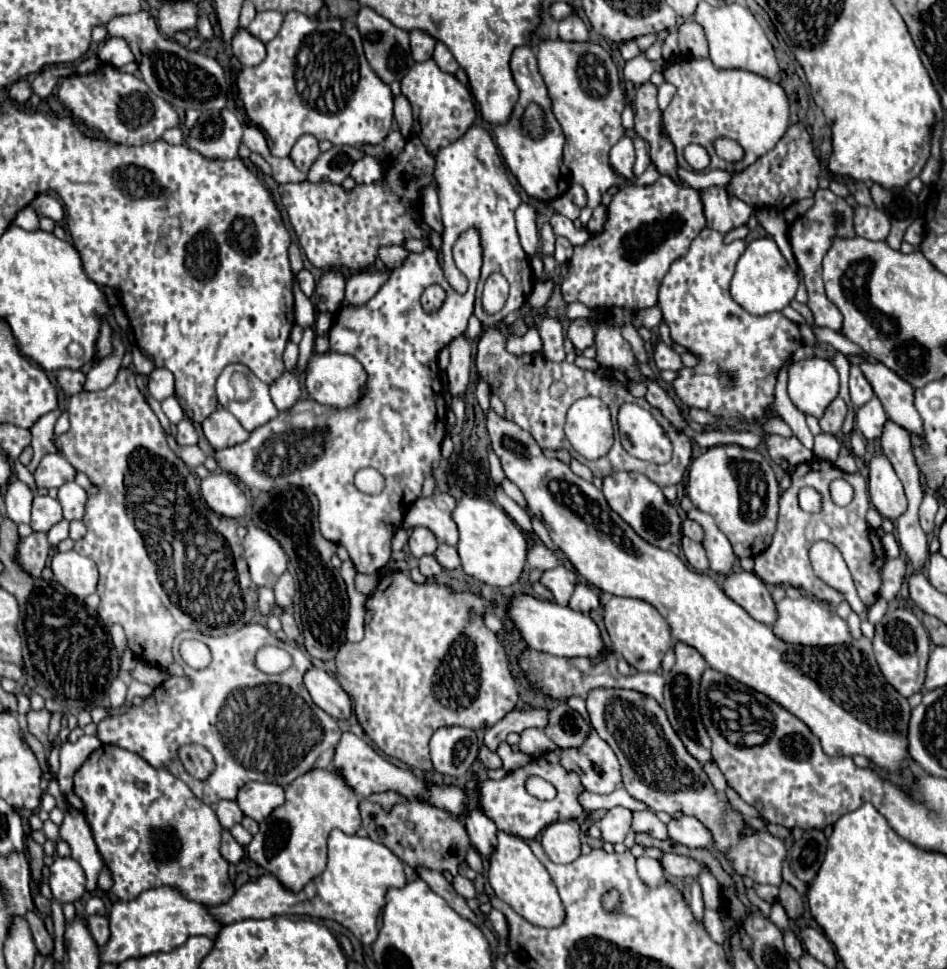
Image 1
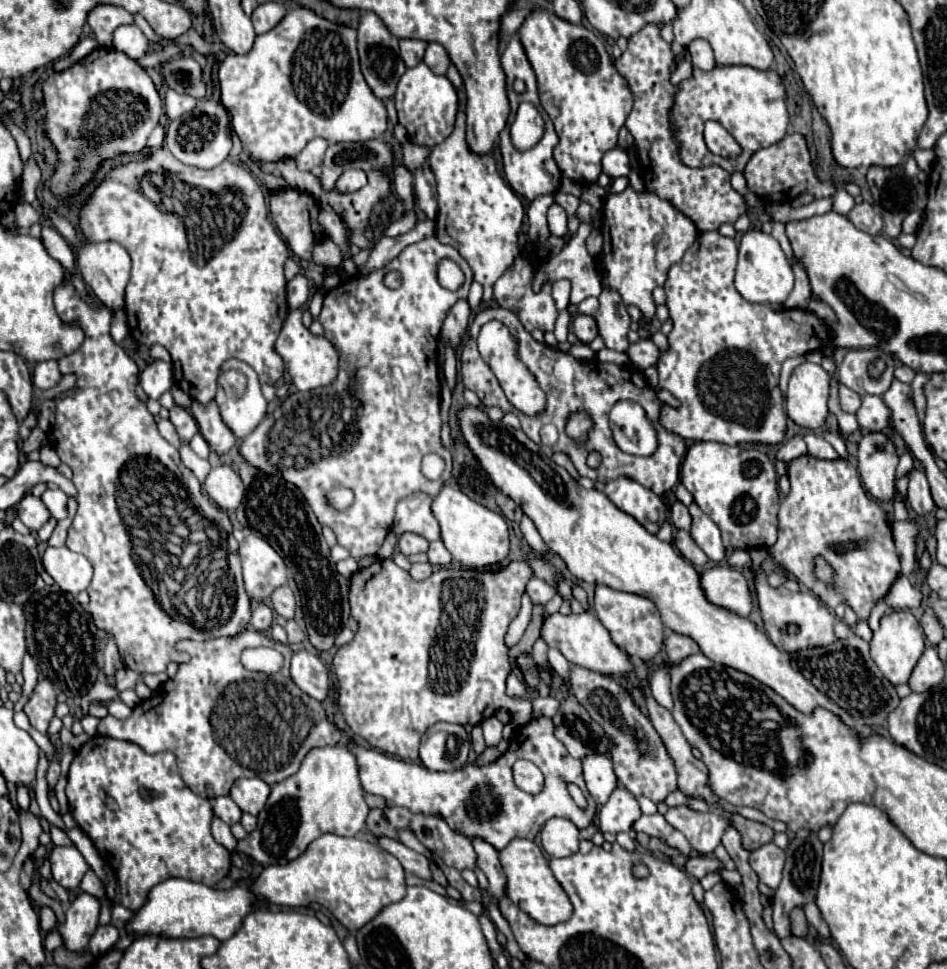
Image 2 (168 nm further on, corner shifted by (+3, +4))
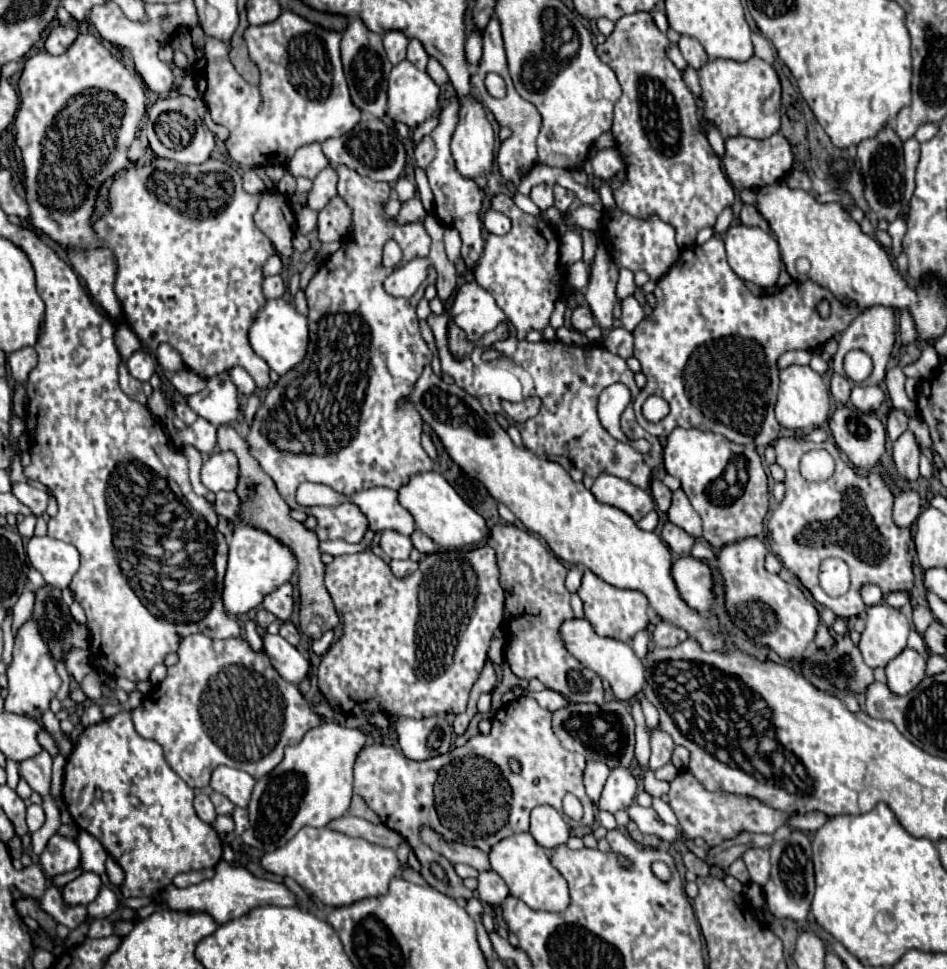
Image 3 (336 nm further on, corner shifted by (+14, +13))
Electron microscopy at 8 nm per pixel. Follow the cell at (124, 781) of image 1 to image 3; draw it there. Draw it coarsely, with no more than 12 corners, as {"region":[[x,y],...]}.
{"region":[[130,711],[82,731],[62,799],[124,897],[214,867],[194,789]]}

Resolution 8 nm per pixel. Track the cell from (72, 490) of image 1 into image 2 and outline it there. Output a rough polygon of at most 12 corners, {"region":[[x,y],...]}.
{"region":[[47,488],[41,500],[53,518],[67,518],[69,496]]}

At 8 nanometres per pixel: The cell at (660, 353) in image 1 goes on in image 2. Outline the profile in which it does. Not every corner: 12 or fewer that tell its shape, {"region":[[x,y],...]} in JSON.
{"region":[[655,342],[631,344],[627,356],[641,370],[655,366],[661,352]]}

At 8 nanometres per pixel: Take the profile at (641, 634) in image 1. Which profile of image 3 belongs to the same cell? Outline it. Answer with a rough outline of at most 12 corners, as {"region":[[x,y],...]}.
{"region":[[584,569],[578,595],[594,631],[628,643],[648,599]]}

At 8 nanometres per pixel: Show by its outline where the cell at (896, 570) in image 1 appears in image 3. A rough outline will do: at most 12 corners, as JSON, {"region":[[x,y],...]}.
{"region":[[902,491],[894,501],[894,523],[910,527],[920,515],[920,495]]}

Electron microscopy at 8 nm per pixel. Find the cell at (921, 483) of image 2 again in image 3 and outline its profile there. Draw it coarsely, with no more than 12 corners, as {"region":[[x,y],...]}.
{"region":[[908,429],[894,441],[894,463],[908,481],[920,477],[920,447]]}

